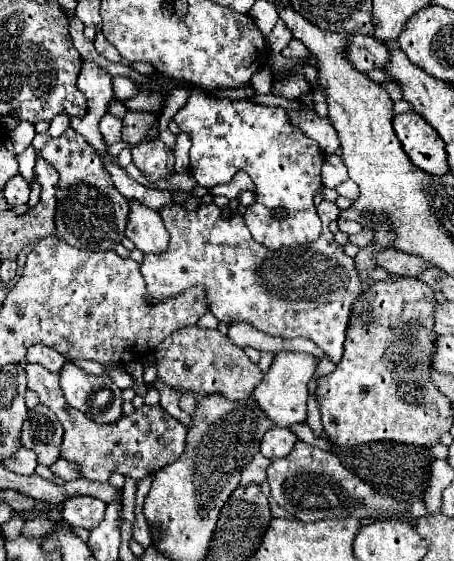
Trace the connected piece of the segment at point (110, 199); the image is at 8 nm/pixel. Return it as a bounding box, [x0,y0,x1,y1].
[38,138,130,250]

